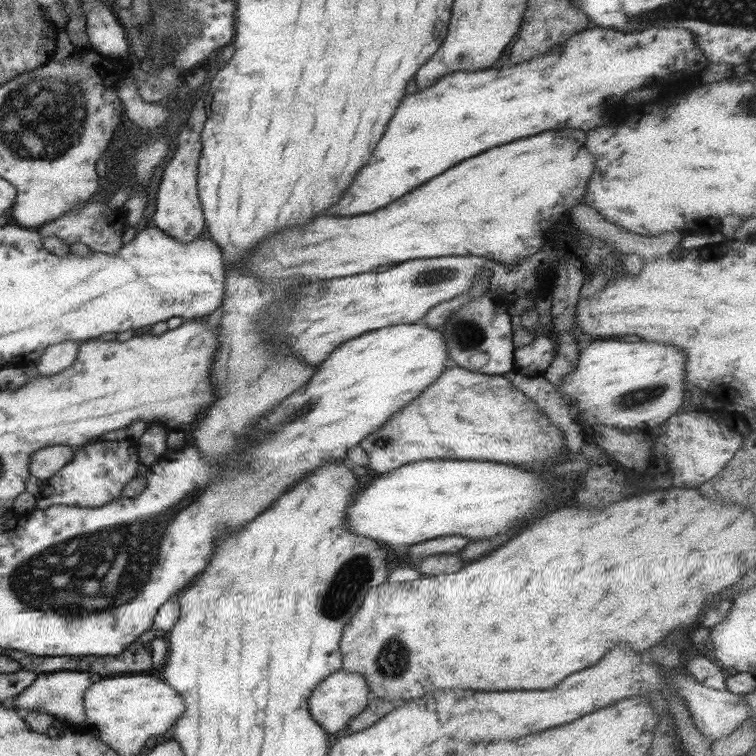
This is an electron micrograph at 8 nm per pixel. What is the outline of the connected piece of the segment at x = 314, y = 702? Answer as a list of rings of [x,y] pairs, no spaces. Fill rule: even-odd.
[[[338,670],[326,676],[311,691],[311,696],[308,696],[307,699],[307,708],[310,717],[330,737],[331,734],[345,729],[349,720],[356,718],[358,714],[364,711],[368,694],[369,692],[362,676],[359,676],[356,672]]]

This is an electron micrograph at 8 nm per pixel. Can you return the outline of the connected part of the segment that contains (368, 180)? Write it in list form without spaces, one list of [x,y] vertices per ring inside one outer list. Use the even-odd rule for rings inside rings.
[[[589,27],[579,34],[573,34],[555,46],[553,52],[543,54],[516,65],[505,65],[500,69],[485,69],[475,72],[457,71],[442,76],[433,86],[405,96],[387,124],[383,138],[379,140],[371,160],[363,166],[339,200],[331,206],[325,216],[357,216],[387,206],[405,192],[411,192],[431,176],[455,166],[459,160],[475,156],[499,144],[507,144],[517,138],[527,138],[545,130],[575,128],[593,130],[605,124],[605,118],[613,116],[619,106],[619,96],[631,90],[651,84],[677,84],[689,76],[695,78],[706,67],[703,53],[693,40],[695,36],[683,28],[647,28],[643,32],[623,34],[601,27]]]

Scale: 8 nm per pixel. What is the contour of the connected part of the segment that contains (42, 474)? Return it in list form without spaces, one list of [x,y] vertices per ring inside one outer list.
[[[51,445],[36,451],[29,462],[28,475],[32,475],[40,482],[46,481],[67,463],[71,463],[73,450],[73,447]]]

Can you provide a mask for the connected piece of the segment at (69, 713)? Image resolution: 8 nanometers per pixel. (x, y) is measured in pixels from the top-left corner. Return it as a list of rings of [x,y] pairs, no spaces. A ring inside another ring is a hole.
[[[57,671],[50,673],[36,673],[36,677],[22,690],[14,696],[12,703],[17,708],[30,710],[31,712],[42,712],[52,718],[58,716],[63,718],[69,730],[78,731],[85,723],[83,695],[87,688],[97,679],[89,676],[87,672]]]

